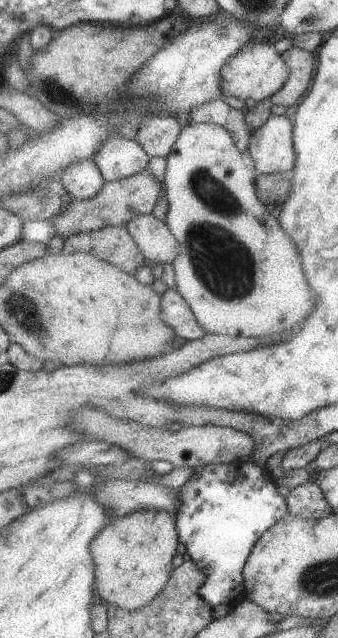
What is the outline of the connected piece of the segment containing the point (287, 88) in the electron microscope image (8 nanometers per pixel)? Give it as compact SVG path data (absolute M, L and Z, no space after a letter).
M291 46L282 55L289 70L292 70L291 78L270 98L270 101L276 106L288 108L298 105L312 87L316 75L315 68L318 68L318 55L314 52L305 52L296 46Z

